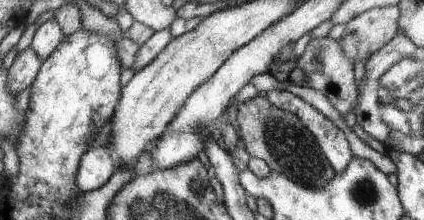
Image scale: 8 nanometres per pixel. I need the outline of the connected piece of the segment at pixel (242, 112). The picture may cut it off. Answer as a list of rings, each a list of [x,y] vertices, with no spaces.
[[[255,93],[251,99],[238,103],[236,124],[241,146],[250,157],[265,161],[272,172],[286,175],[291,180],[315,189],[325,187],[335,177],[330,161],[302,120],[294,112],[275,107],[265,96]]]

